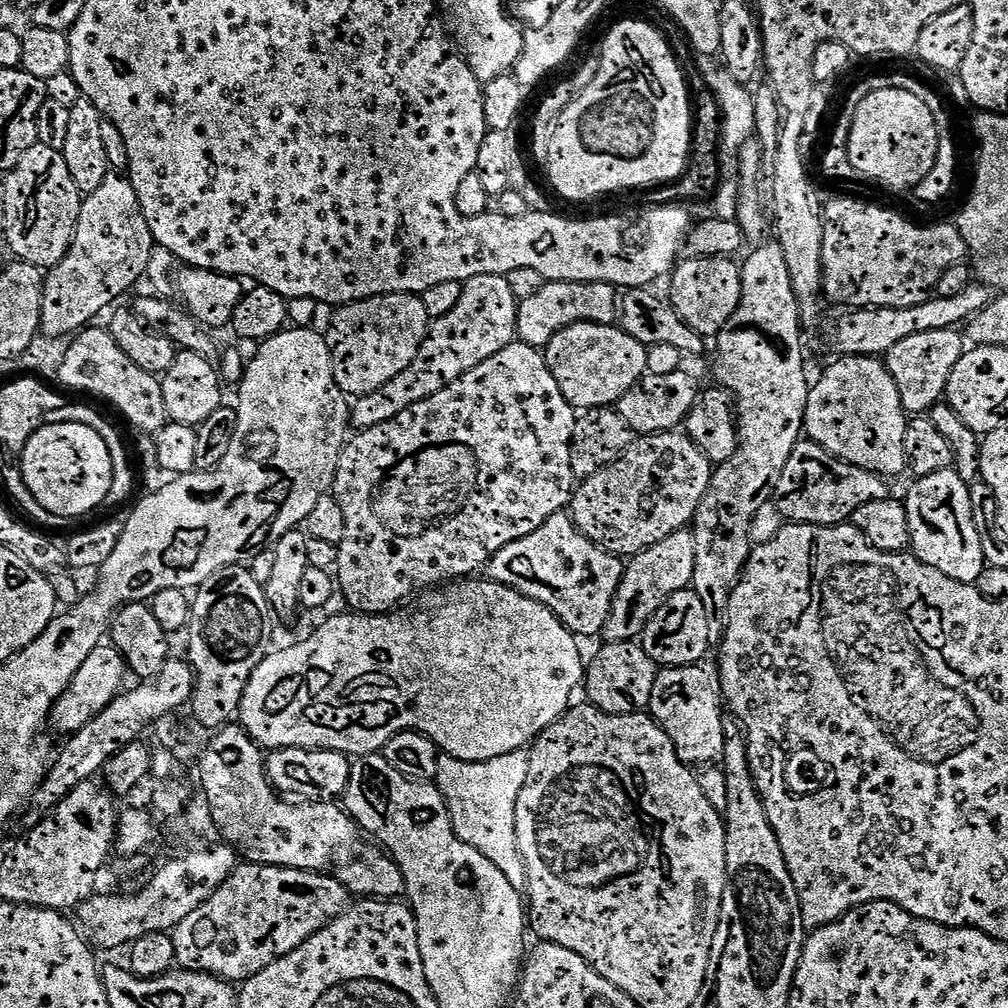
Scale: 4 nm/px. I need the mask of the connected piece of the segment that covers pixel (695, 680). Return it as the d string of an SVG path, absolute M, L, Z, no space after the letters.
M703 663L681 668L661 667L656 673L654 690L648 703L650 715L662 725L674 742L678 754L689 766L719 761L724 754L726 708L722 703L719 675Z

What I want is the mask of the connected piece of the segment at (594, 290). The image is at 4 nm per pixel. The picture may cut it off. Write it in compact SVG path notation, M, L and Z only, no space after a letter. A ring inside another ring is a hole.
M554 280L546 282L538 294L519 301L516 310L516 335L519 343L528 344L531 348L541 350L547 348L548 343L554 338L554 334L568 328L571 324L595 322L597 324L612 324L618 316L618 288L615 284L575 284L569 280Z

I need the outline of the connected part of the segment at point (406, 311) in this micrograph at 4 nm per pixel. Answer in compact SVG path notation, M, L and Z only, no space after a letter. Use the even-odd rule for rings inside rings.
M392 292L389 296L372 296L368 300L354 300L350 304L337 307L332 320L332 369L338 386L349 398L359 398L386 386L390 378L398 378L418 354L422 342L428 336L430 319L426 306L419 295L410 292Z

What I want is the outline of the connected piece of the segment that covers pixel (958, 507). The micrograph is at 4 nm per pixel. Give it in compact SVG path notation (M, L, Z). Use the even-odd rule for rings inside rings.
M955 467L938 470L938 474L921 476L906 495L908 521L912 531L911 551L923 564L942 570L950 578L963 584L975 585L986 566L982 538L974 526L972 490Z

